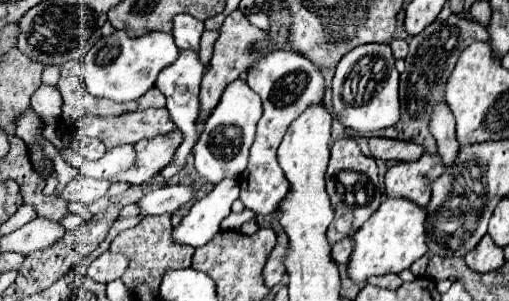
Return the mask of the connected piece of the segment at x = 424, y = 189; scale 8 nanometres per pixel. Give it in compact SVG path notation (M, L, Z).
M423 155L415 163L397 163L385 173L385 193L395 199L409 199L425 207L431 199L431 183L443 173L439 155Z

